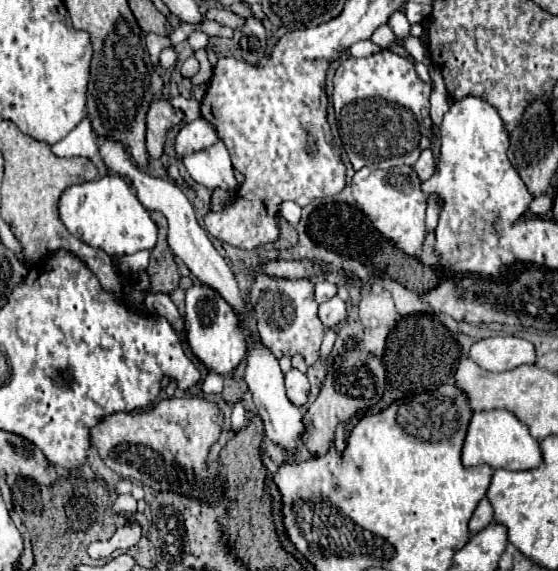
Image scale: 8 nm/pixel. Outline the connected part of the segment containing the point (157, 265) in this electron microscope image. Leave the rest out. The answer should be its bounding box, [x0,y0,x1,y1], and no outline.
[147,211,181,295]

